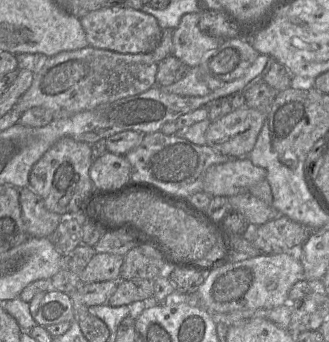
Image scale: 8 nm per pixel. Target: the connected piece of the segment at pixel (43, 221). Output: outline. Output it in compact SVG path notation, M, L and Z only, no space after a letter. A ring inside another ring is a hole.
M29 186L19 189L19 202L29 237L48 238L59 225L62 215L49 211L44 200Z

